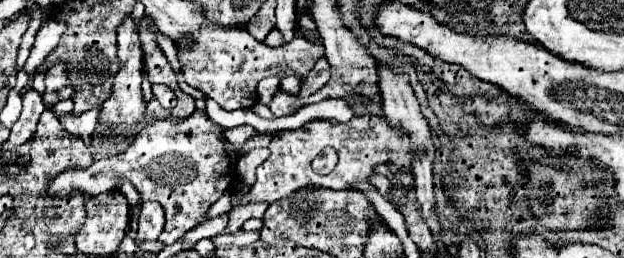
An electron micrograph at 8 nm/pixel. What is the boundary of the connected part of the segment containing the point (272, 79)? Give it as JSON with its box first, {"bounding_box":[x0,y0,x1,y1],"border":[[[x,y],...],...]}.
{"bounding_box":[258,76,280,104],"border":[[[269,76],[262,79],[262,82],[258,84],[258,100],[262,104],[268,104],[272,94],[280,90],[280,78],[278,76]]]}

